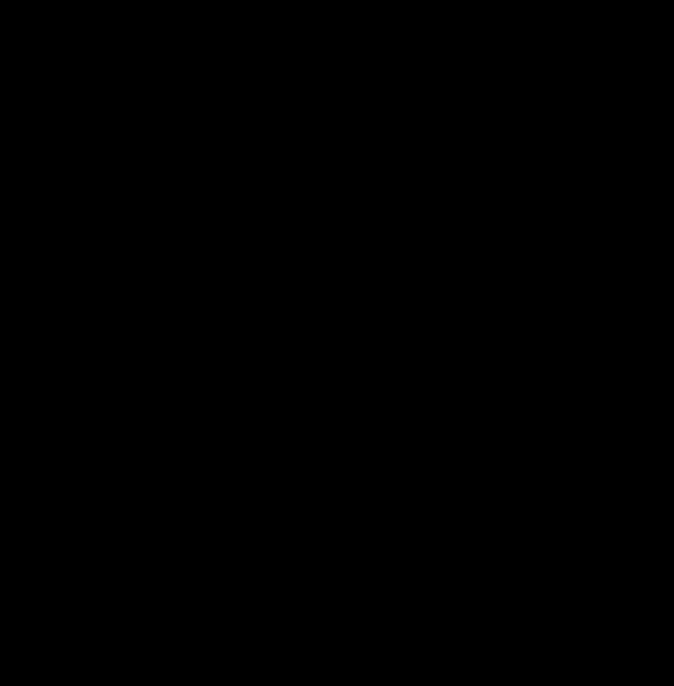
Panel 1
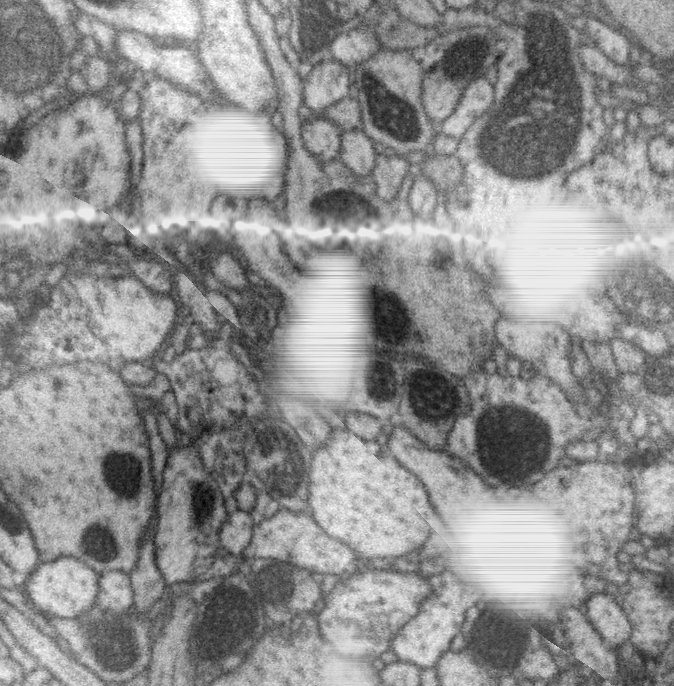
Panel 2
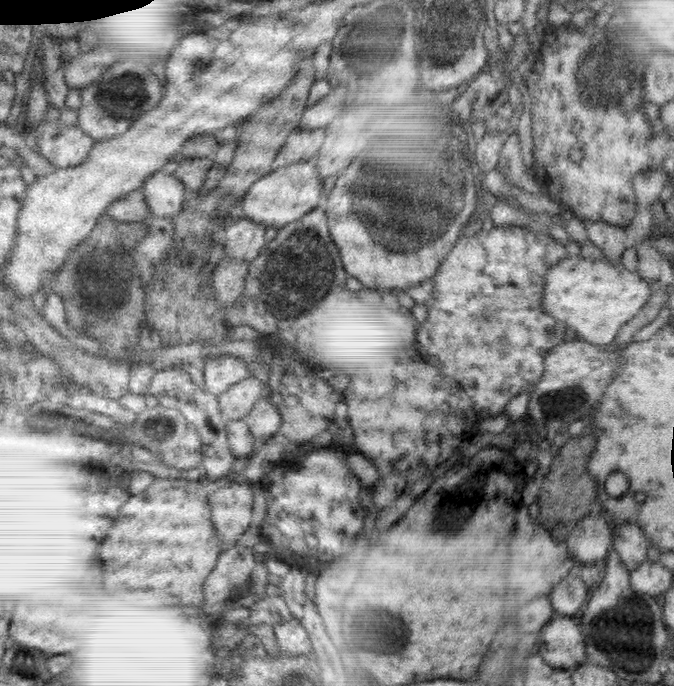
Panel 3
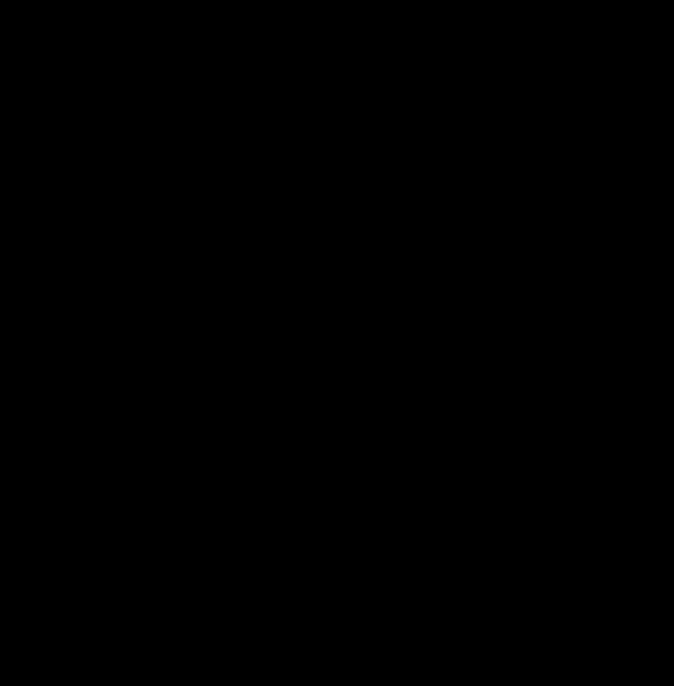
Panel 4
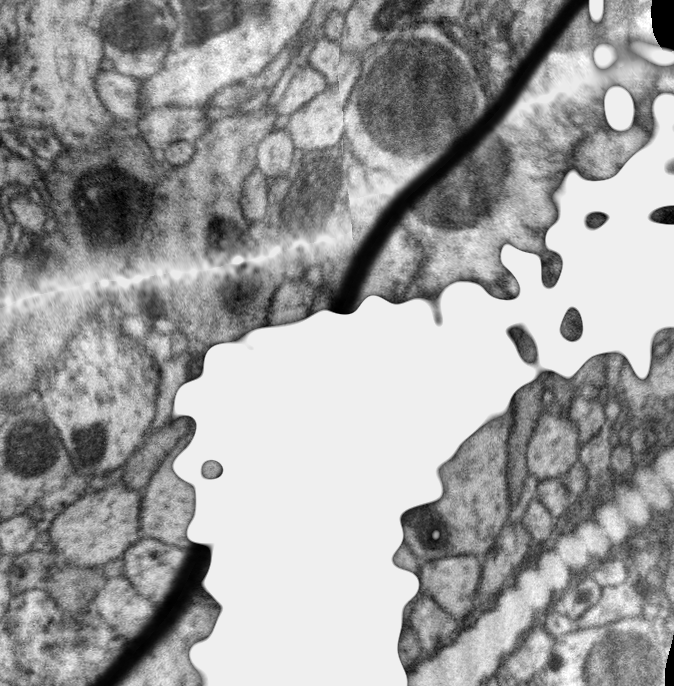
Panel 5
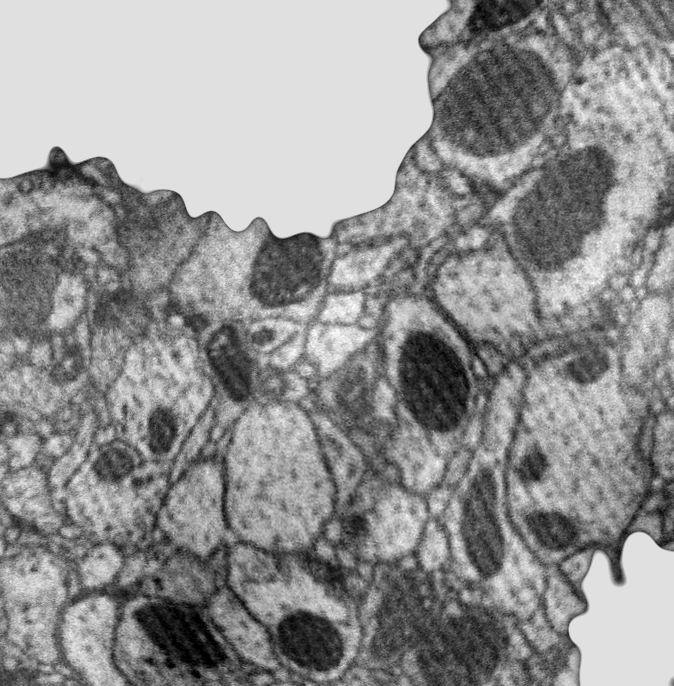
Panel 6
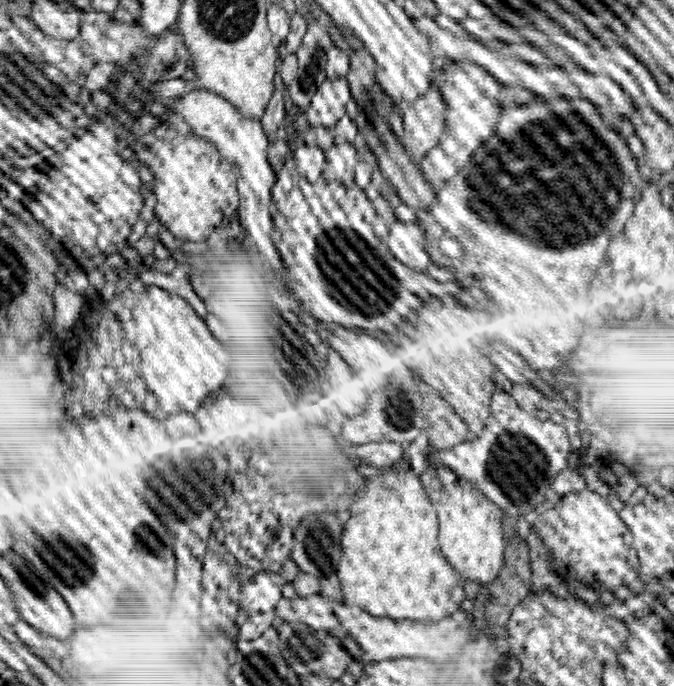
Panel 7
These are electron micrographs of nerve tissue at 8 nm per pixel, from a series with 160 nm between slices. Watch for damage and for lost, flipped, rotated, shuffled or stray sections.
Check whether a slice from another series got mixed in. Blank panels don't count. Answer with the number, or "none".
none

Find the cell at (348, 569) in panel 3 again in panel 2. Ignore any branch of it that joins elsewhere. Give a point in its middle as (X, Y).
(297, 539)

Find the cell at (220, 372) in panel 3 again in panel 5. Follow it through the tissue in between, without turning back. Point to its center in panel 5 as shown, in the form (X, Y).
(291, 309)

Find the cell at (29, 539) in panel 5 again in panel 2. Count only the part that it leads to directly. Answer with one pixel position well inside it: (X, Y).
(603, 612)

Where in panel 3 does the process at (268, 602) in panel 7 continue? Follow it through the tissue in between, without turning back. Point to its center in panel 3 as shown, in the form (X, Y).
(295, 638)

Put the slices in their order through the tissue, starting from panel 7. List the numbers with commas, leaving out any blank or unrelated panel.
7, 2, 6, 5, 3

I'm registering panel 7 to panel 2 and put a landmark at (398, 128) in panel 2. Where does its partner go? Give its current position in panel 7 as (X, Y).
(391, 154)

